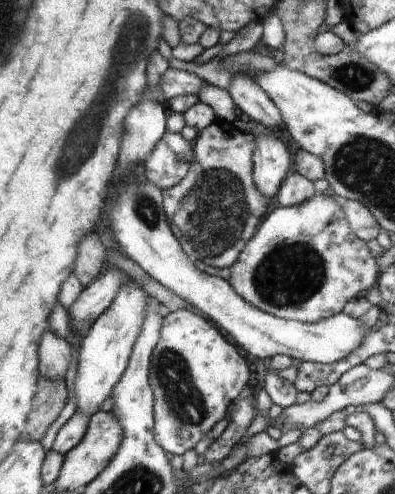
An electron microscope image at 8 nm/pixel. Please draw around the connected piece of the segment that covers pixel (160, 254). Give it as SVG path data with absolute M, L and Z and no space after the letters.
M132 170L120 178L120 184L116 185L118 194L114 206L110 208L110 214L107 213L120 250L162 286L214 319L214 322L228 332L248 354L262 359L286 355L291 359L298 358L329 365L346 359L369 336L370 327L360 319L345 313L338 313L313 323L274 316L246 302L228 281L199 271L174 236L172 226L165 215L161 190L150 181L138 180L136 177Z

